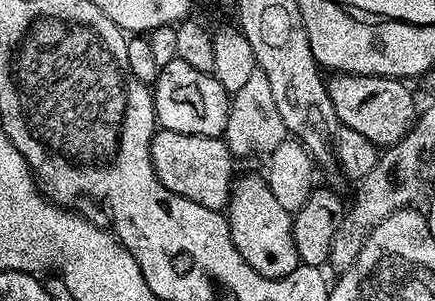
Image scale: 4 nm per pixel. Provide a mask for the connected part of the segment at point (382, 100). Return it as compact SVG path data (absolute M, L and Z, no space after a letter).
M334 74L327 81L326 91L336 108L336 116L342 126L360 132L379 148L395 146L410 131L416 117L414 94L405 81L396 78L381 78L367 74Z

